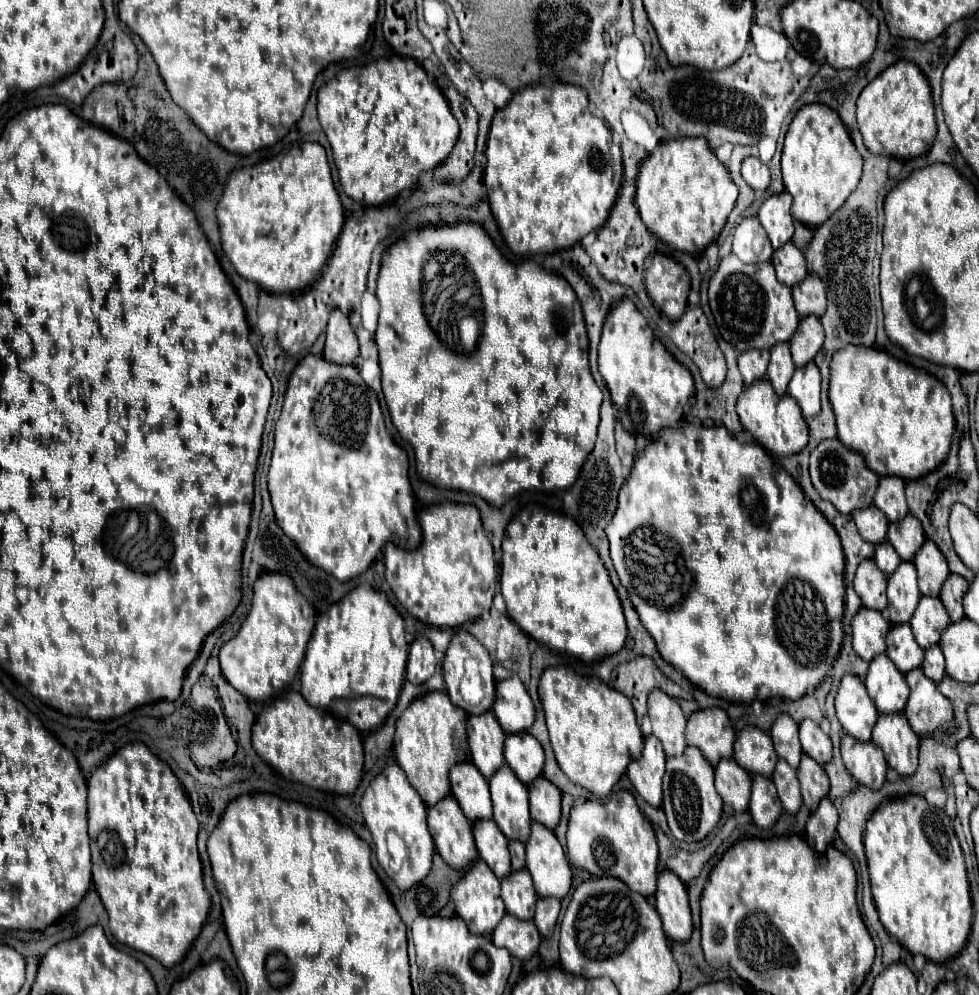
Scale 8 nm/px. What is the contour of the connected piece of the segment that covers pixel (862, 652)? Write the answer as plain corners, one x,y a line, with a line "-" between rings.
861,608
853,620
853,650
865,660
871,662
875,656
885,652
885,634
889,632
889,622
881,612
871,608

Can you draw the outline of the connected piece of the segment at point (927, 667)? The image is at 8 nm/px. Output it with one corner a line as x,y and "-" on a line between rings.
931,646
925,650
925,660
923,660
921,668
923,668
925,676
935,682
939,682
945,676
945,658
943,658
939,646

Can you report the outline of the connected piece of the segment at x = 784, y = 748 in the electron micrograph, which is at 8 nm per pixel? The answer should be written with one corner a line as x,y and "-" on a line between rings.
781,712
773,726
771,726
771,738
773,738
773,746
775,752
779,754
779,758
785,758
789,762
789,766
797,768
799,766
799,758
801,758
801,744
799,744
799,736
797,736
797,724
795,720

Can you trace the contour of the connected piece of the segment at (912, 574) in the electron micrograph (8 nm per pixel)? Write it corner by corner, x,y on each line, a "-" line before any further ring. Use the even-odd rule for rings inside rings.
901,562
897,570
889,576
887,598
889,598
889,620
893,624
909,622
917,602
919,602
919,586
917,586
917,570
913,562

